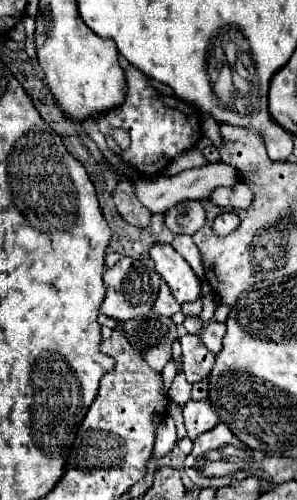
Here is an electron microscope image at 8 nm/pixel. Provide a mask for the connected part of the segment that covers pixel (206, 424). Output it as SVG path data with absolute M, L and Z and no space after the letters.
M189 400L183 406L183 418L185 418L185 428L187 428L187 434L191 440L195 440L203 432L213 430L219 422L217 412L211 408L211 404L207 400L201 400L201 402Z

